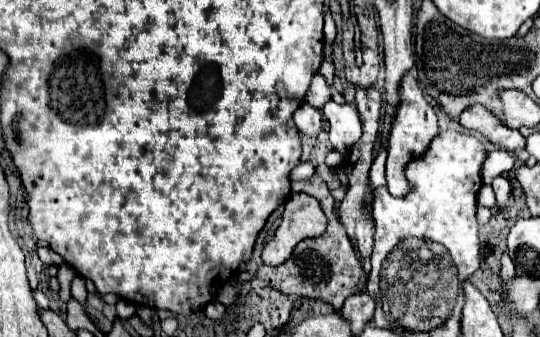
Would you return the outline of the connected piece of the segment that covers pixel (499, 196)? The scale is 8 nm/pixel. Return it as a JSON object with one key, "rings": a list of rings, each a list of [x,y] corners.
{"rings":[[[498,176],[498,178],[494,178],[492,188],[494,188],[494,194],[496,194],[496,206],[502,210],[502,208],[508,204],[508,198],[510,198],[512,186],[510,186],[510,182],[508,182],[506,178]]]}

